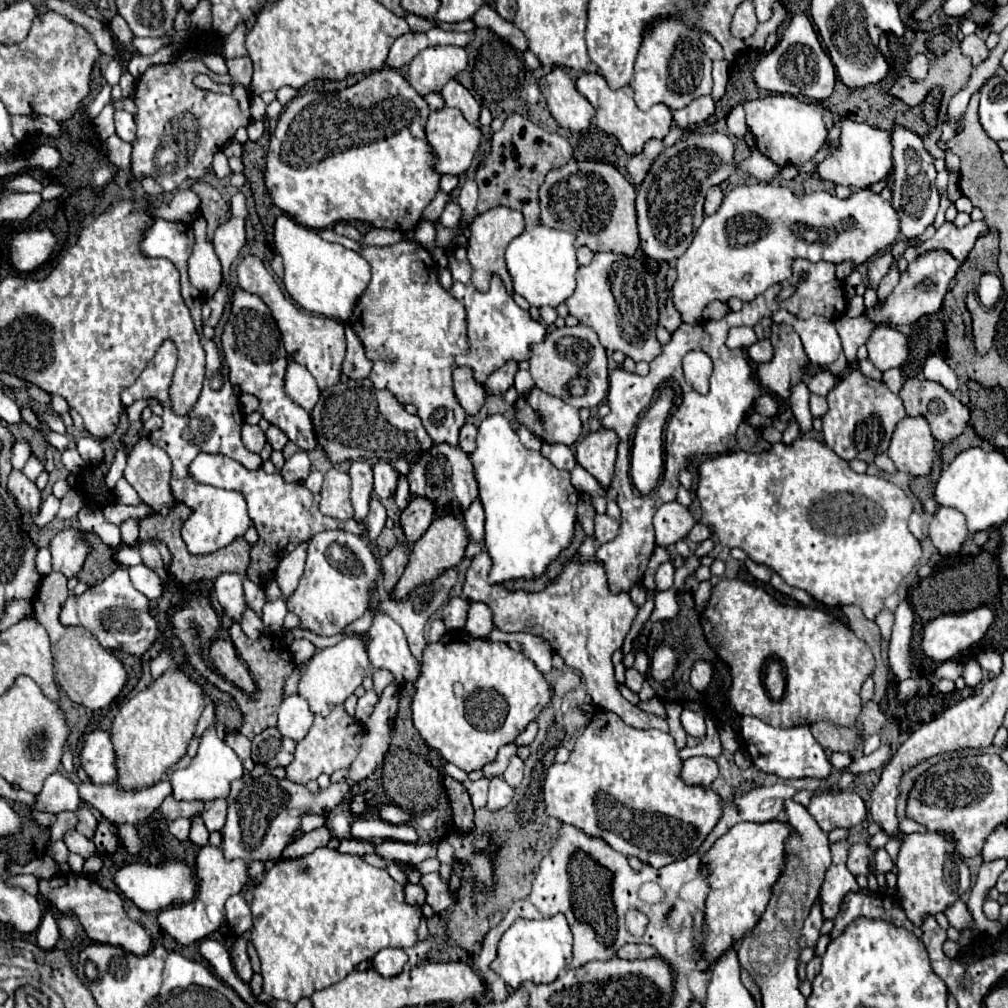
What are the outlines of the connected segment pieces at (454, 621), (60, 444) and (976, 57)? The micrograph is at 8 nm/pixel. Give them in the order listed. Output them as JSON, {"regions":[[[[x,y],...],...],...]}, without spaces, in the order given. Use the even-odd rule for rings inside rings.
{"regions":[[[[452,598],[442,612],[442,620],[444,620],[446,628],[462,630],[466,624],[466,612],[468,612],[468,602],[462,598]]],[[[56,432],[46,434],[46,440],[48,440],[48,442],[50,442],[54,448],[58,448],[60,452],[64,452],[64,450],[68,448],[68,444],[70,444],[68,436],[62,436],[62,434],[56,434]]],[[[976,34],[964,36],[964,40],[960,42],[960,50],[962,50],[962,54],[968,54],[968,56],[972,58],[972,64],[974,64],[974,66],[978,66],[978,64],[980,64],[982,60],[986,60],[988,54],[990,54],[990,50],[986,48],[984,40],[978,38]]]]}

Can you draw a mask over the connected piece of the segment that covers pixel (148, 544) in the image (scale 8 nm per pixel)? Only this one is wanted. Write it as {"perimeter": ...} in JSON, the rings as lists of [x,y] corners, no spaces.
{"perimeter":[[[146,540],[146,542],[138,542],[138,550],[140,550],[140,556],[142,556],[142,564],[156,570],[160,566],[164,566],[162,562],[162,556],[158,552],[158,546],[152,542],[152,540]]]}

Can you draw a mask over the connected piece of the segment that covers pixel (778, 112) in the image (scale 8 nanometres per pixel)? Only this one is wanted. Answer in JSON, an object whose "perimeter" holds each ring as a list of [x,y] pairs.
{"perimeter":[[[772,94],[766,98],[744,102],[746,110],[746,124],[756,140],[756,148],[768,156],[780,168],[792,164],[800,168],[808,160],[816,156],[828,142],[828,128],[824,124],[822,114],[816,110],[814,104],[806,104],[794,96]]]}

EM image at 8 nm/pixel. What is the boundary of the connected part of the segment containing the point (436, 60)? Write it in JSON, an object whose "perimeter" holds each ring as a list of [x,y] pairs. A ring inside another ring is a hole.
{"perimeter":[[[462,46],[428,47],[409,64],[408,81],[422,96],[430,92],[440,92],[450,78],[458,76],[466,68],[466,64],[468,64],[468,54],[466,48]],[[424,54],[426,54],[426,64],[424,64]]]}

